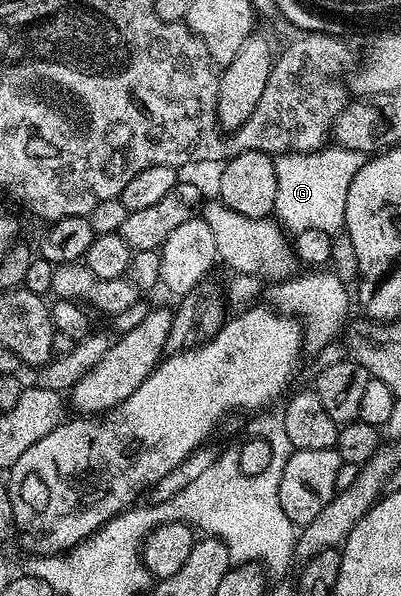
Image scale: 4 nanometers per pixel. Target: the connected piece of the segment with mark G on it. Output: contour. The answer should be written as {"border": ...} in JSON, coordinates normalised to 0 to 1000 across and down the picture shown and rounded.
{"border":[[[825,243],[800,253],[776,253],[768,260],[718,253],[711,260],[683,262],[683,270],[691,290],[691,331],[681,361],[706,386],[733,391],[761,384],[800,384],[800,391],[828,398],[843,396],[843,388],[848,393],[858,386],[860,331],[870,331],[870,310],[880,310],[880,297],[890,297],[890,287],[910,272],[908,255]]]}

